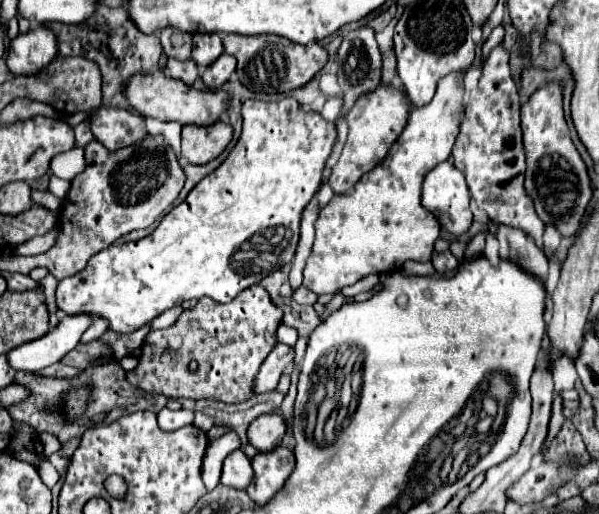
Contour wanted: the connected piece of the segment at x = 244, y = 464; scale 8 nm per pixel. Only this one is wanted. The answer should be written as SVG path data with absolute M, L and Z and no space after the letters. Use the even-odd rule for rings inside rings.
M232 451L226 459L224 459L224 469L222 469L222 479L220 483L228 485L228 487L236 487L236 489L246 489L250 485L254 477L250 459L240 451Z

